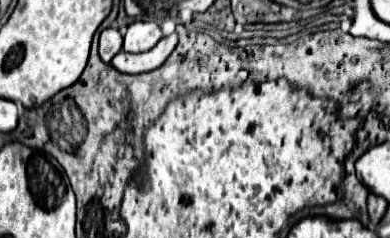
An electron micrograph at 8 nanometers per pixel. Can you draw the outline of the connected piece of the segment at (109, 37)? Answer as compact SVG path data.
M113 27L103 29L101 37L99 37L99 57L105 63L109 63L121 51L121 45L123 45L123 37L117 29L113 29Z

